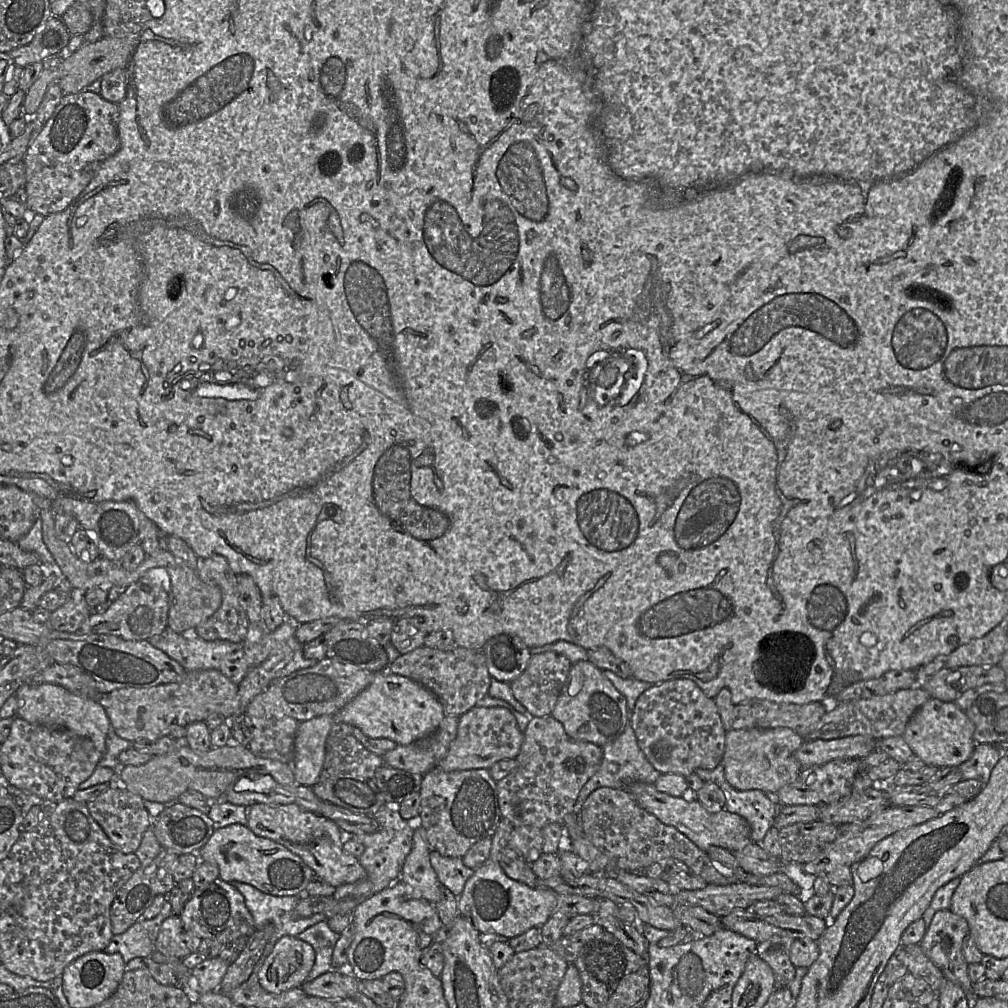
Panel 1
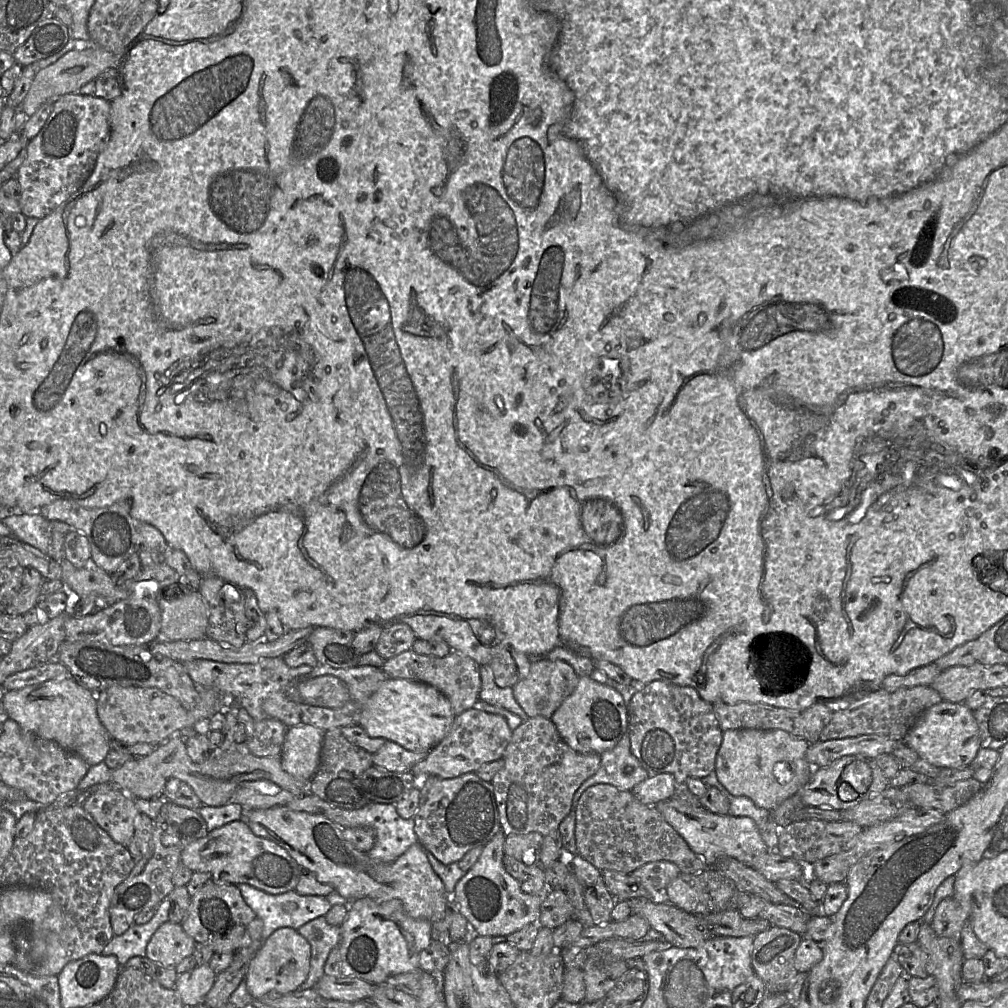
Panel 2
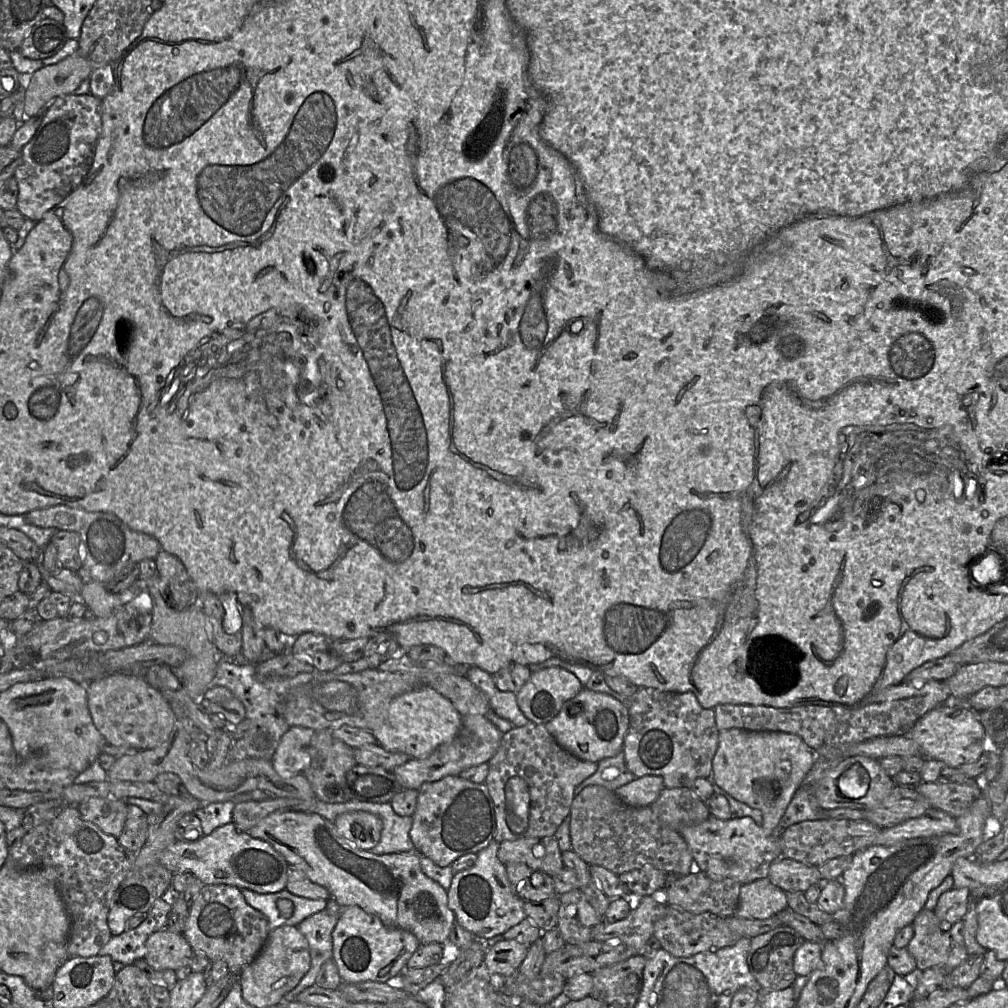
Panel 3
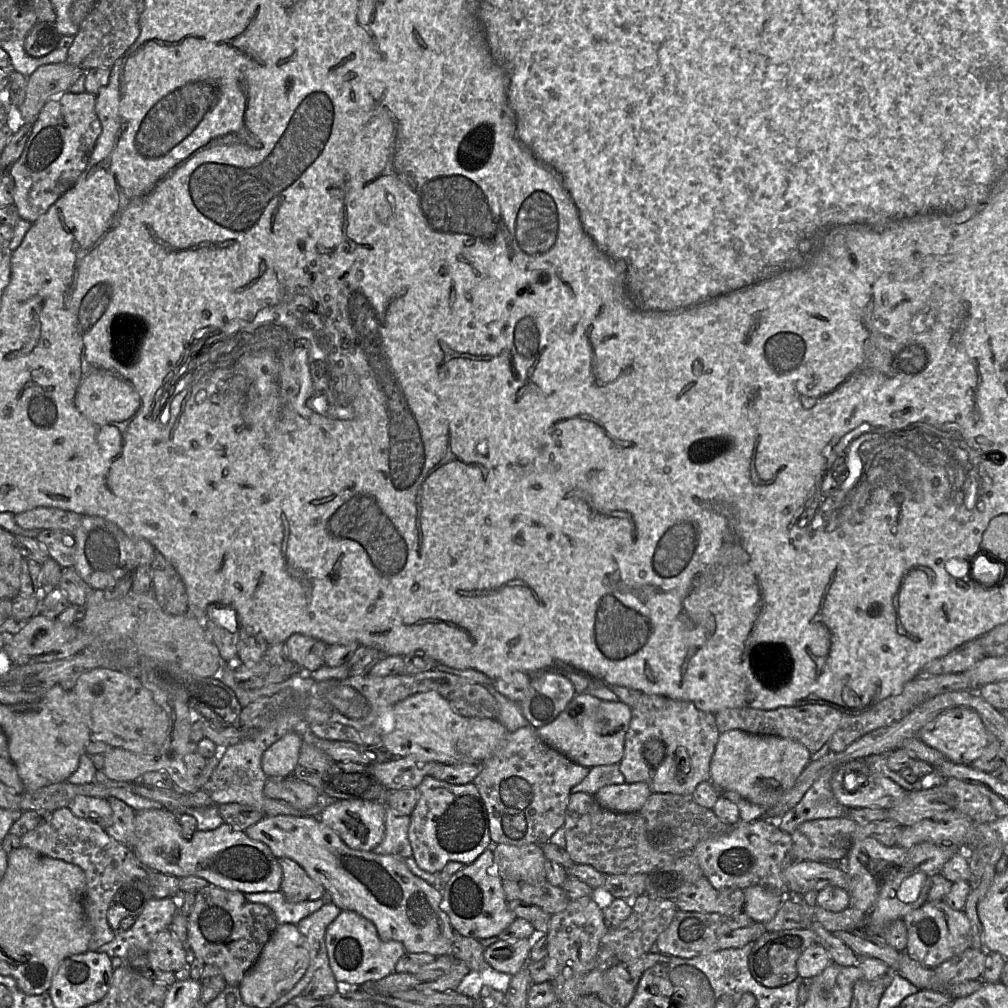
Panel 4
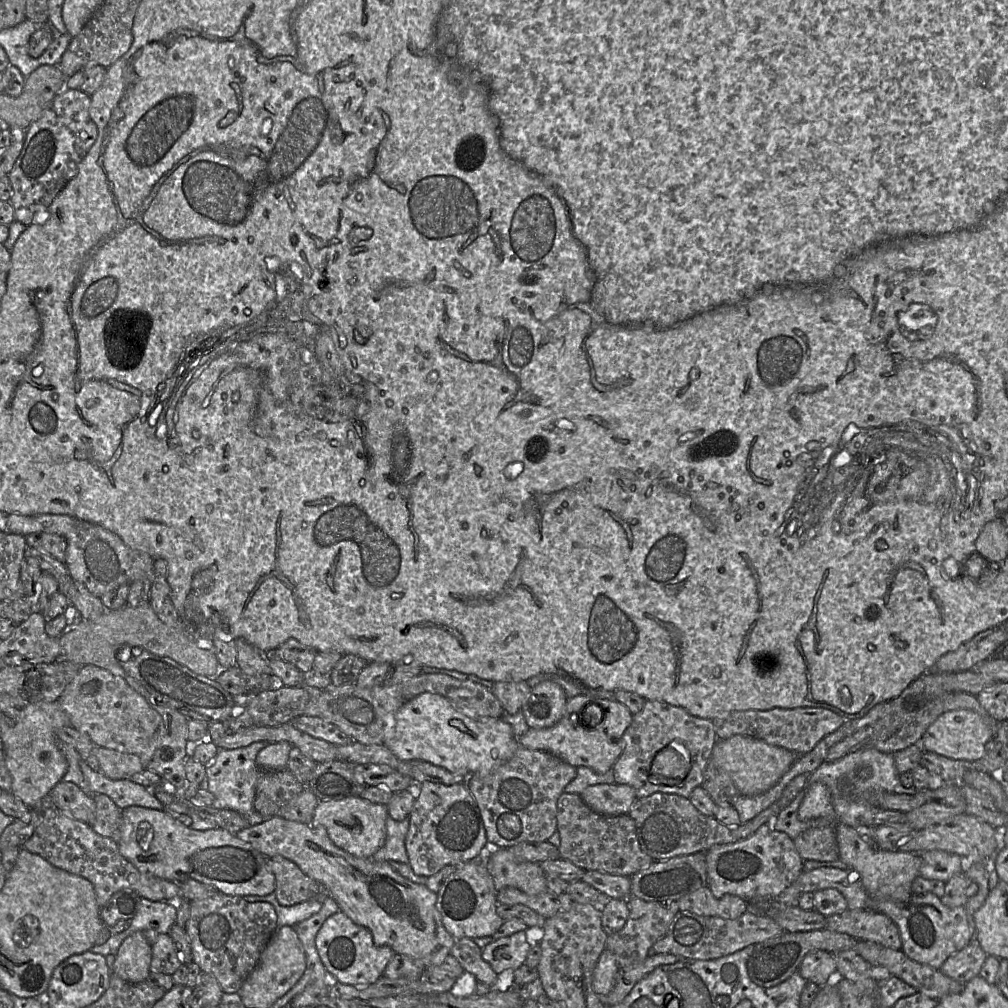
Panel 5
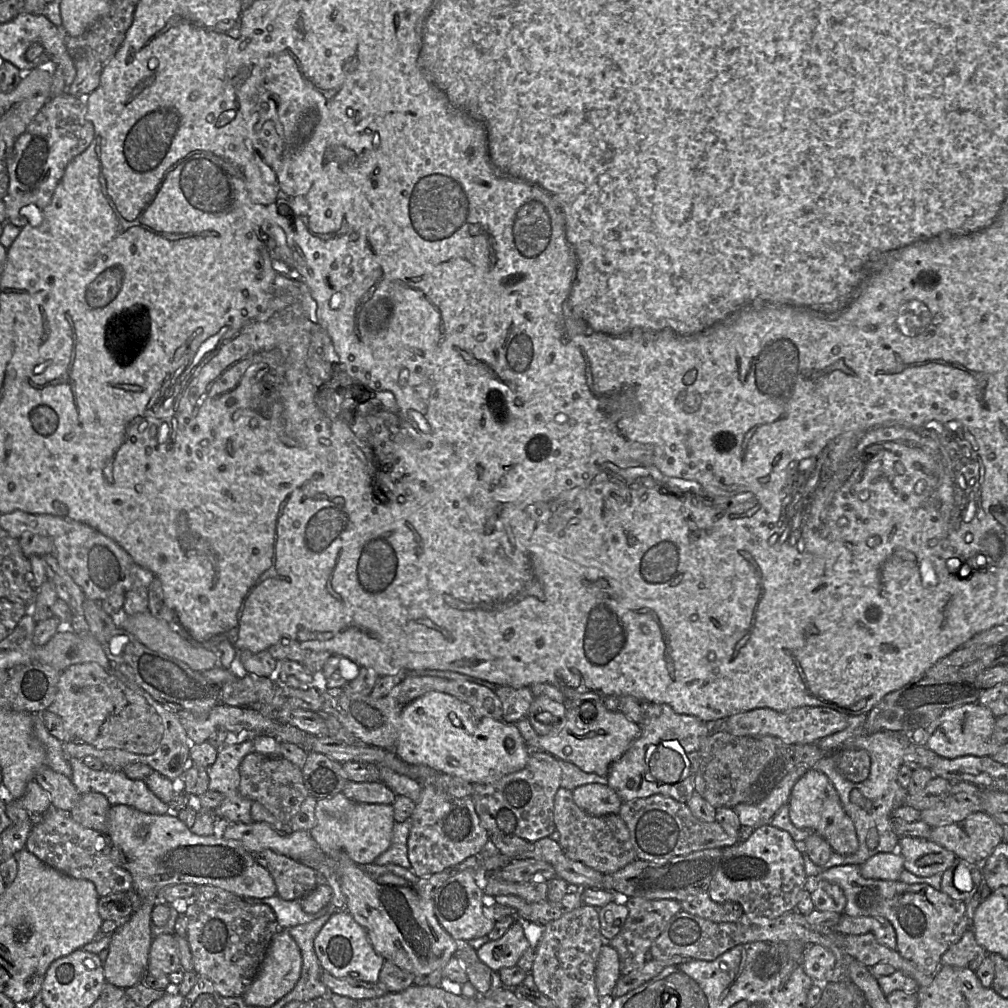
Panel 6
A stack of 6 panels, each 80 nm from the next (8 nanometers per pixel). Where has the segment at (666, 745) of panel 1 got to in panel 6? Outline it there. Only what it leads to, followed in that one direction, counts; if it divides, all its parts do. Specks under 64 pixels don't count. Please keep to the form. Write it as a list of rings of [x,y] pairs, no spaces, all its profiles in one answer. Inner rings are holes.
[[[649,703],[644,719],[637,724],[641,728],[640,734],[627,751],[611,765],[607,786],[613,789],[623,802],[661,794],[686,803],[695,792],[695,776],[701,764],[701,747],[711,734],[707,724],[695,716],[679,714],[671,706],[658,703]],[[671,740],[677,740],[680,743],[689,759],[684,760],[685,769],[680,780],[674,784],[648,781],[645,776],[650,772],[649,760],[652,754],[658,745],[665,746],[662,744],[663,741]]]

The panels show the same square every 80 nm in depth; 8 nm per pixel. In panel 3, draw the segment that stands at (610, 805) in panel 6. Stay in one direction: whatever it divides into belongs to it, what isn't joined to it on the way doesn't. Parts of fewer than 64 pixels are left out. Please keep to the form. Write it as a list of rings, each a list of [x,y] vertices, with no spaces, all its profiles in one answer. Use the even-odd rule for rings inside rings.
[[[646,775],[617,788],[614,793],[626,806],[641,808],[655,802],[664,788],[661,776]]]

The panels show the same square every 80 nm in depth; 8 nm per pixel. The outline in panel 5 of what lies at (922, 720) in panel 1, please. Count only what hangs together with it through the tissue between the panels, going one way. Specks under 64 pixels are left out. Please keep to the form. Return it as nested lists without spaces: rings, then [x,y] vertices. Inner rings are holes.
[[[956,709],[947,711],[925,731],[920,745],[923,750],[934,752],[947,758],[956,760],[980,760],[986,752],[986,743],[992,738],[995,724],[998,723],[990,717],[985,718],[980,713],[970,709]]]

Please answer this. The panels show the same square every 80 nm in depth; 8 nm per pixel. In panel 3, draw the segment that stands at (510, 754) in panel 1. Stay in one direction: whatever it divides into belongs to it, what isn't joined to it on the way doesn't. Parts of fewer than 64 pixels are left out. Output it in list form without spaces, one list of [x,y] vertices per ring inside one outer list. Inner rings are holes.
[[[463,716],[460,729],[452,740],[441,744],[426,758],[410,759],[396,767],[392,773],[403,789],[418,790],[424,782],[438,781],[446,776],[458,776],[470,767],[488,763],[499,748],[502,735],[486,716]]]

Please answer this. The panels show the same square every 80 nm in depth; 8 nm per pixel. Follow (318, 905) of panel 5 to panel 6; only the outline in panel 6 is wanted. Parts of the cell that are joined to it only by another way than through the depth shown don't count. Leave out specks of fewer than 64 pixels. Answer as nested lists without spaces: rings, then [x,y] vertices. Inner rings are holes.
[[[275,895],[269,898],[243,898],[250,905],[263,904],[271,907],[275,913],[279,930],[289,930],[292,927],[310,923],[328,912],[328,906],[315,914],[305,913],[300,900],[286,901]]]

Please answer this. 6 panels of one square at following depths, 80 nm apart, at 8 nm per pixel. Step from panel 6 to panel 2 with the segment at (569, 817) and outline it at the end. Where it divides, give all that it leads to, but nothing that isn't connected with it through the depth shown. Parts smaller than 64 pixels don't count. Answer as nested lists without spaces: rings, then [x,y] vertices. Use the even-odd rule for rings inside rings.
[[[608,784],[593,785],[580,796],[575,814],[577,854],[600,871],[631,874],[647,863],[662,860],[675,863],[682,874],[713,868],[690,848],[655,806],[642,804],[630,791],[619,791]]]

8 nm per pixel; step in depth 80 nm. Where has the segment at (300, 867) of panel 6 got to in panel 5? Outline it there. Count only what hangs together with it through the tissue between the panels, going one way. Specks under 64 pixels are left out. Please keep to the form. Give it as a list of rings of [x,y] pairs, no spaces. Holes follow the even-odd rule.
[[[282,856],[266,858],[276,881],[275,895],[283,906],[309,901],[323,893],[321,885],[306,875],[293,861]]]

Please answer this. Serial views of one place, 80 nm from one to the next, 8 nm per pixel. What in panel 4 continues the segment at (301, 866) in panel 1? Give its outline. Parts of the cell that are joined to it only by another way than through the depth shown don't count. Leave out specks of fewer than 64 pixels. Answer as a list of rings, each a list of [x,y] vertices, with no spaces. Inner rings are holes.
[[[167,809],[136,811],[134,824],[134,847],[132,847],[132,850],[140,862],[153,870],[177,878],[196,876],[225,890],[240,891],[244,894],[280,890],[282,869],[278,859],[266,844],[249,838],[244,831],[234,830],[230,825],[223,823],[214,830],[196,830],[190,839],[186,839],[182,835],[177,814]]]

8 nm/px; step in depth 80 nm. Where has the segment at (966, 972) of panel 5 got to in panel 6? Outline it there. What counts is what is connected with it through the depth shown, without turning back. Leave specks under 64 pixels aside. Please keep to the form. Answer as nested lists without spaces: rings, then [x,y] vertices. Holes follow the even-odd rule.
[[[968,928],[961,939],[941,956],[941,965],[968,968],[975,972],[987,955],[977,943],[973,930]]]

